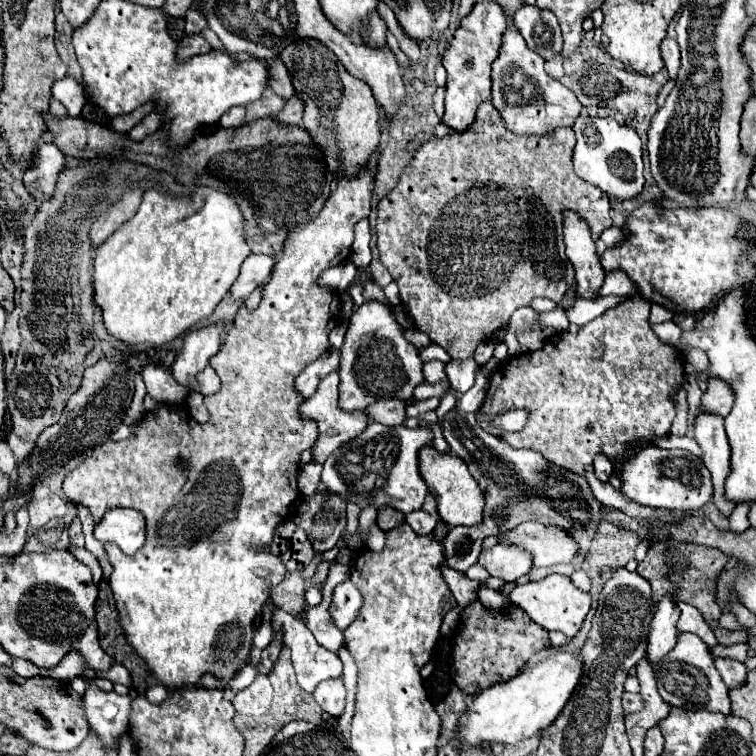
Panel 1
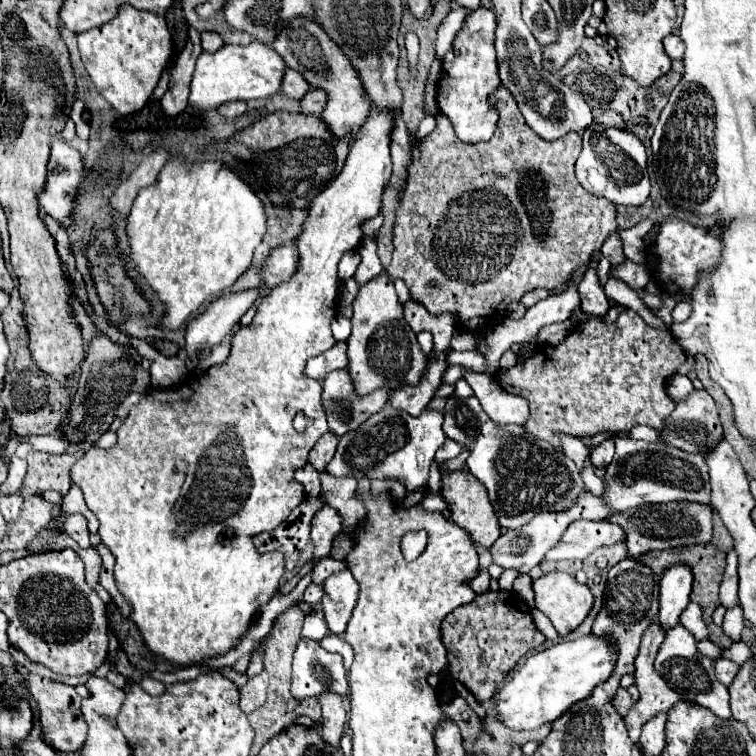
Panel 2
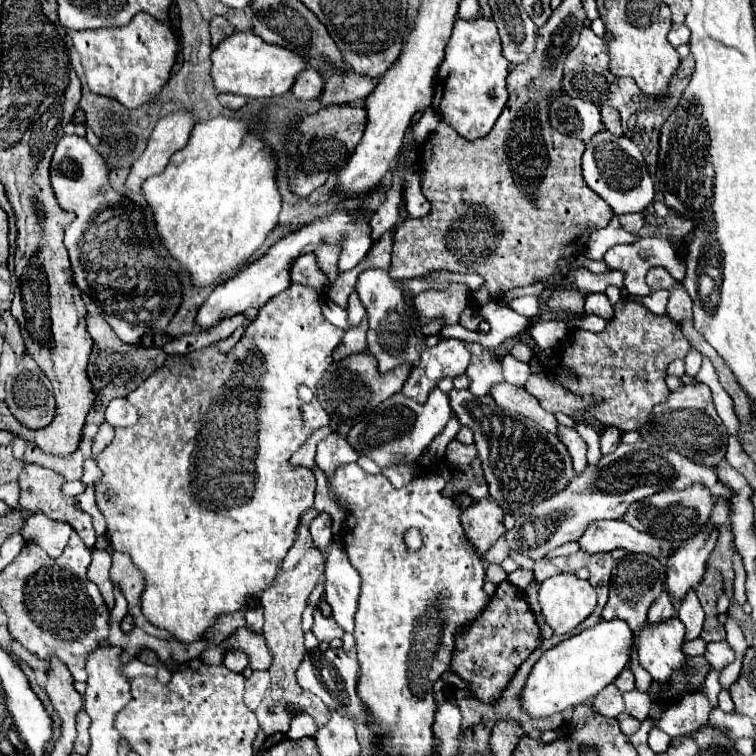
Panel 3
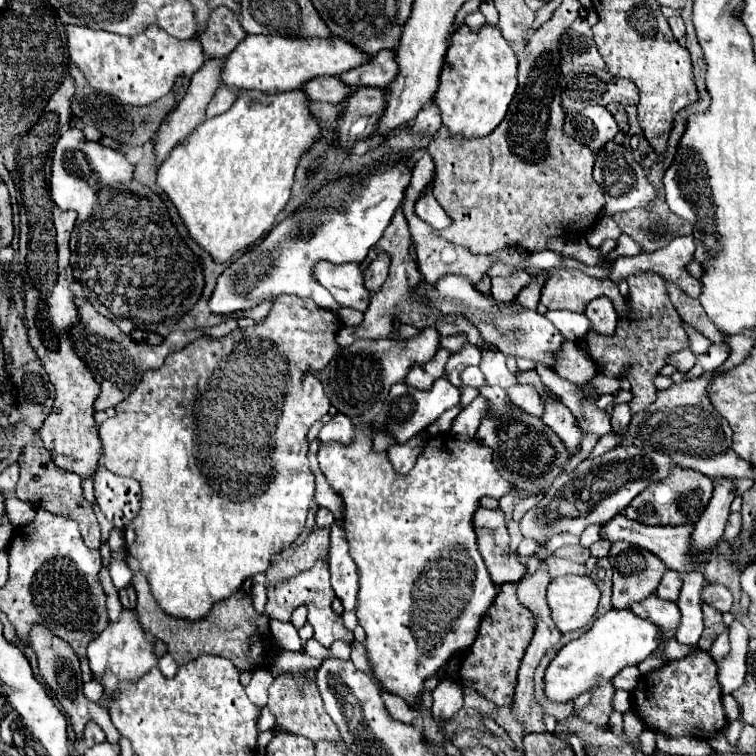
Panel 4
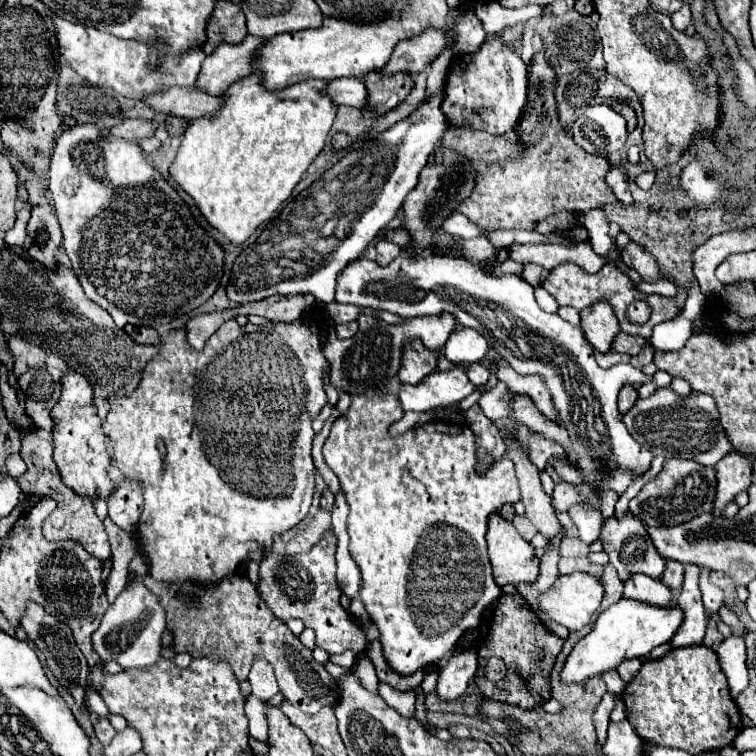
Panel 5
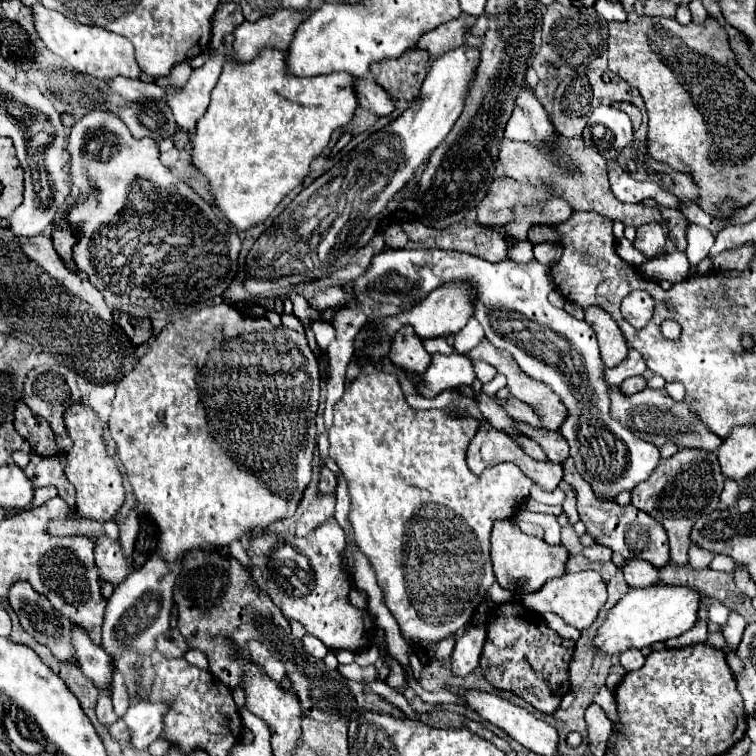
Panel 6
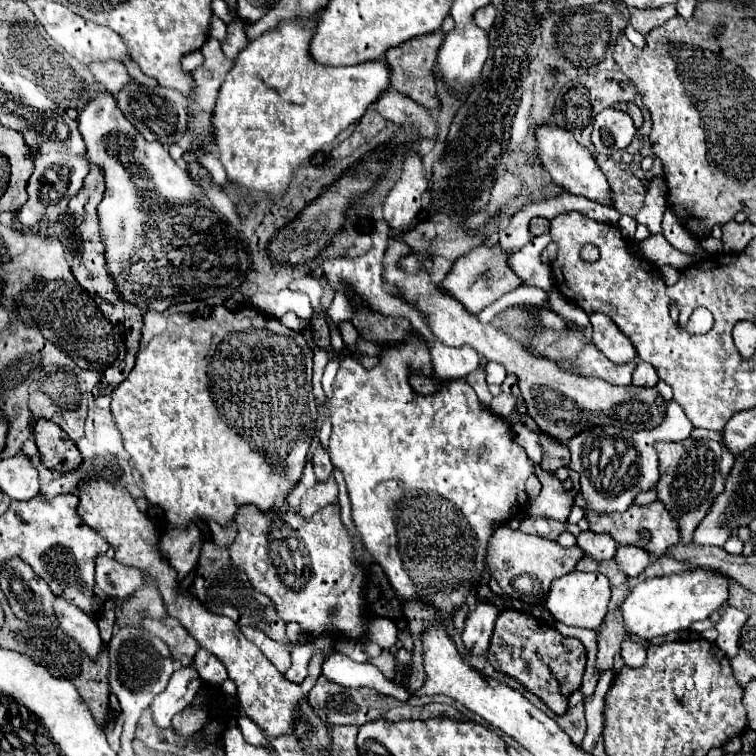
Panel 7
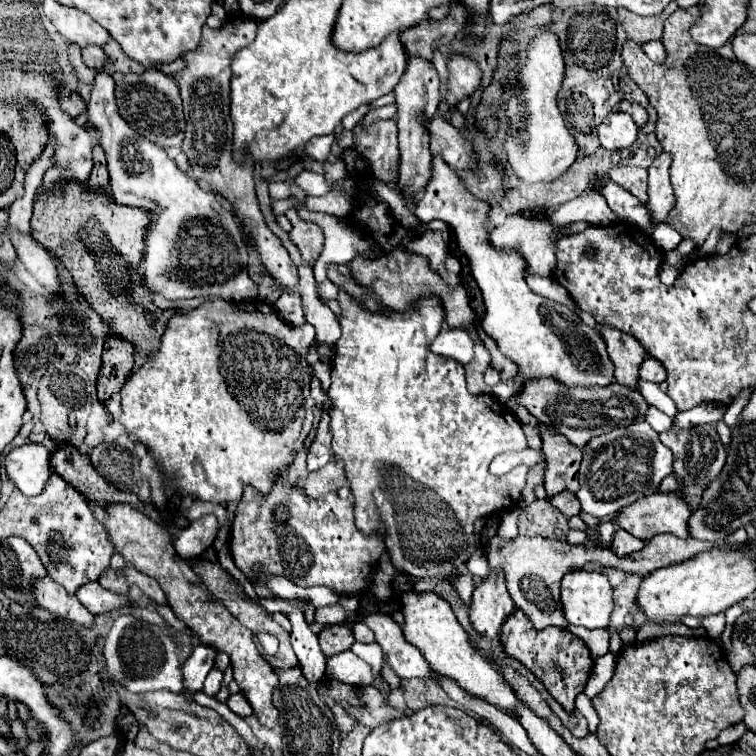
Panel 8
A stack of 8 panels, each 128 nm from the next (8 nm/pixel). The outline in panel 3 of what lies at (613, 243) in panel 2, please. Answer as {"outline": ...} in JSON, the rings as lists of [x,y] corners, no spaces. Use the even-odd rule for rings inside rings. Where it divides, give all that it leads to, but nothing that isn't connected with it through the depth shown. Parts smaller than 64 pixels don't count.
{"outline":[[[640,238],[632,244],[620,244],[620,246],[614,246],[610,248],[606,254],[604,254],[604,262],[610,266],[610,268],[616,268],[616,270],[622,270],[626,274],[626,280],[624,280],[624,288],[630,292],[630,294],[636,294],[636,296],[648,296],[650,294],[650,288],[646,286],[644,282],[644,276],[650,268],[654,266],[664,266],[674,278],[682,280],[686,276],[686,264],[680,256],[676,256],[670,240],[666,238]]]}

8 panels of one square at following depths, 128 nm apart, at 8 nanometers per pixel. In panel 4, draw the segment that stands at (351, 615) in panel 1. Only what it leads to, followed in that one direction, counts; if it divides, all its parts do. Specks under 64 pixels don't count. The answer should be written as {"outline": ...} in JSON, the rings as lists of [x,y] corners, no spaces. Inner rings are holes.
{"outline":[[[334,522],[330,528],[330,572],[332,572],[332,588],[336,596],[342,600],[344,610],[356,608],[356,594],[358,594],[358,568],[348,554],[346,534],[340,522]]]}

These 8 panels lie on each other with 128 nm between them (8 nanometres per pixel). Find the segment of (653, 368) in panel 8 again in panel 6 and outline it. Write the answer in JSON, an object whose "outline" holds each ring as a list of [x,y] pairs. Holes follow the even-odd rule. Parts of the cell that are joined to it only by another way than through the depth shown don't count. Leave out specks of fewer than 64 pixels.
{"outline":[[[632,376],[632,378],[626,378],[620,386],[620,390],[624,394],[634,394],[634,392],[640,392],[646,388],[646,378],[644,376]]]}

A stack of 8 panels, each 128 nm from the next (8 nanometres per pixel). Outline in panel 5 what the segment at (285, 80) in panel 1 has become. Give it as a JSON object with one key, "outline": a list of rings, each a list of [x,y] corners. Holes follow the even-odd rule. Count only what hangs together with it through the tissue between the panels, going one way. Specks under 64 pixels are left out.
{"outline":[[[342,77],[328,82],[328,92],[334,102],[354,106],[354,108],[366,108],[368,94],[366,86],[360,78]]]}

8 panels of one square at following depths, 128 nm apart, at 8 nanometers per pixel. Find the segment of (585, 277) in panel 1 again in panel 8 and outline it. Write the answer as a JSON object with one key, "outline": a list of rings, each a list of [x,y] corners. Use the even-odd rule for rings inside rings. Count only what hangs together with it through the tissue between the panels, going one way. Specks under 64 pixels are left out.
{"outline":[[[602,326],[600,332],[608,346],[608,356],[614,362],[616,382],[626,388],[638,390],[638,382],[640,382],[638,370],[640,364],[646,360],[648,352],[634,336],[626,332],[620,332],[616,328],[606,328],[606,326]]]}

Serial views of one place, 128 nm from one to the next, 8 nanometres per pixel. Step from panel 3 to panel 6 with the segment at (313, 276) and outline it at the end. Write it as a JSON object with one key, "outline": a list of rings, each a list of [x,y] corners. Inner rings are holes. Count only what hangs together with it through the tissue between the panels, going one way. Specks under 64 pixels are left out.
{"outline":[[[402,248],[402,250],[384,250],[372,260],[372,266],[366,270],[364,276],[360,276],[356,282],[352,282],[354,294],[368,296],[374,302],[390,302],[394,306],[412,304],[424,300],[434,288],[442,286],[450,280],[470,280],[476,286],[478,298],[476,298],[476,312],[474,318],[482,324],[486,338],[500,350],[508,350],[518,366],[532,378],[538,378],[546,382],[566,404],[568,418],[564,420],[560,434],[566,438],[570,446],[570,456],[576,460],[576,472],[592,486],[594,494],[602,500],[614,500],[620,492],[632,490],[636,484],[650,478],[652,470],[658,466],[660,450],[652,444],[645,442],[635,434],[626,430],[618,420],[614,420],[610,412],[610,398],[608,390],[610,384],[602,378],[604,364],[600,360],[598,342],[594,336],[594,330],[588,322],[576,320],[568,312],[552,306],[548,302],[548,290],[554,288],[550,270],[542,266],[538,260],[530,260],[528,264],[520,264],[514,260],[502,260],[502,262],[488,262],[478,256],[470,256],[456,250],[438,250],[438,248]],[[640,464],[646,464],[646,470],[640,470]]]}

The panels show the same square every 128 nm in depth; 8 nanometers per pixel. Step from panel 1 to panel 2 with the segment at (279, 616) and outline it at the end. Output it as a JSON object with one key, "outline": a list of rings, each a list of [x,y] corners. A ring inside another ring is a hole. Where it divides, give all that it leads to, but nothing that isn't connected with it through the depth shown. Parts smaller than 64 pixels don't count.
{"outline":[[[302,638],[294,652],[290,692],[294,698],[320,696],[322,692],[348,696],[348,678],[342,656],[326,652],[314,640]]]}

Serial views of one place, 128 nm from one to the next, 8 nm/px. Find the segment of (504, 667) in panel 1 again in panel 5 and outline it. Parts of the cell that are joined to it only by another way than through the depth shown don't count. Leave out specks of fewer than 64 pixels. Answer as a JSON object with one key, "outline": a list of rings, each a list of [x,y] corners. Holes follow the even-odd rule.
{"outline":[[[502,594],[494,600],[482,616],[480,622],[480,662],[486,664],[486,658],[502,658],[508,666],[508,672],[502,682],[492,682],[482,674],[482,666],[478,668],[476,682],[486,698],[508,702],[526,710],[540,708],[546,700],[550,700],[550,670],[554,668],[556,656],[562,650],[564,640],[552,634],[540,618],[530,610],[520,594]]]}

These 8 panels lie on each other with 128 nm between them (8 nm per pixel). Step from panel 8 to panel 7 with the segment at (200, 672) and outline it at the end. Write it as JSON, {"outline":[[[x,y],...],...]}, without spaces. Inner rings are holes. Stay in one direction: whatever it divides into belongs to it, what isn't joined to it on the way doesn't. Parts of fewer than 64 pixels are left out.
{"outline":[[[180,666],[172,674],[166,690],[158,694],[158,698],[154,698],[150,706],[154,722],[160,728],[168,728],[174,714],[182,712],[186,706],[194,702],[194,698],[198,696],[198,686],[202,686],[198,670],[194,666]]]}

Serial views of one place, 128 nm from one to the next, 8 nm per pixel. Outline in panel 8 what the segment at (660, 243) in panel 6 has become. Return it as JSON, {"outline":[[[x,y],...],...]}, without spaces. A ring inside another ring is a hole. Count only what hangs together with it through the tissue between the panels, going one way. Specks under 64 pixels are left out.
{"outline":[[[662,152],[660,156],[654,158],[654,162],[650,164],[648,168],[648,208],[654,216],[654,222],[664,222],[666,220],[666,214],[670,212],[670,208],[674,206],[674,192],[672,192],[672,186],[670,186],[670,174],[668,174],[668,168],[670,168],[670,154]]]}

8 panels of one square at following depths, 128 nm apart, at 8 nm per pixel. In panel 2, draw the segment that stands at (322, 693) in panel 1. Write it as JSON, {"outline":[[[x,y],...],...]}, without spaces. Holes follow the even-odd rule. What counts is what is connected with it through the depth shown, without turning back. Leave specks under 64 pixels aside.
{"outline":[[[324,692],[320,696],[322,720],[320,720],[320,736],[332,748],[340,748],[340,738],[348,726],[348,712],[344,700],[334,692]]]}

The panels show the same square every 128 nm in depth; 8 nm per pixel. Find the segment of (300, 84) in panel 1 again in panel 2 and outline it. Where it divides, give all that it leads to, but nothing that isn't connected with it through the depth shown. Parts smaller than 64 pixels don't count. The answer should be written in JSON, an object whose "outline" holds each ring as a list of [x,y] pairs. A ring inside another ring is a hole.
{"outline":[[[294,18],[294,22],[288,24],[274,38],[272,48],[278,50],[278,54],[286,62],[286,66],[298,70],[312,84],[312,88],[322,88],[328,92],[328,104],[320,118],[328,124],[330,132],[336,138],[342,138],[348,132],[356,132],[364,124],[368,110],[370,110],[370,102],[364,96],[364,88],[358,78],[358,70],[354,70],[354,66],[342,54],[342,50],[336,46],[336,42],[314,20]]]}

